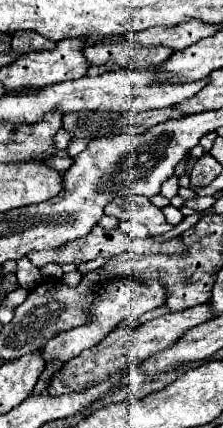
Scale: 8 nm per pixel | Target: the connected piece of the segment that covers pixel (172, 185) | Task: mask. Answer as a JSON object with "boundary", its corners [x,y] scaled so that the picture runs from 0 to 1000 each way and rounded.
{"boundary":[[[776,407],[767,416],[749,416],[749,425],[731,425],[722,458],[776,463],[776,458],[794,458],[794,444],[803,444],[803,425],[794,425],[794,407]]]}

